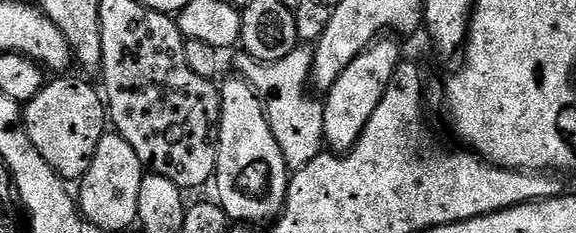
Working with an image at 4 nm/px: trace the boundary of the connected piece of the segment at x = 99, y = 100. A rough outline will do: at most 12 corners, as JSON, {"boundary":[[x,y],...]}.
{"boundary":[[44,83],[23,108],[29,142],[78,182],[109,128],[100,89]]}

